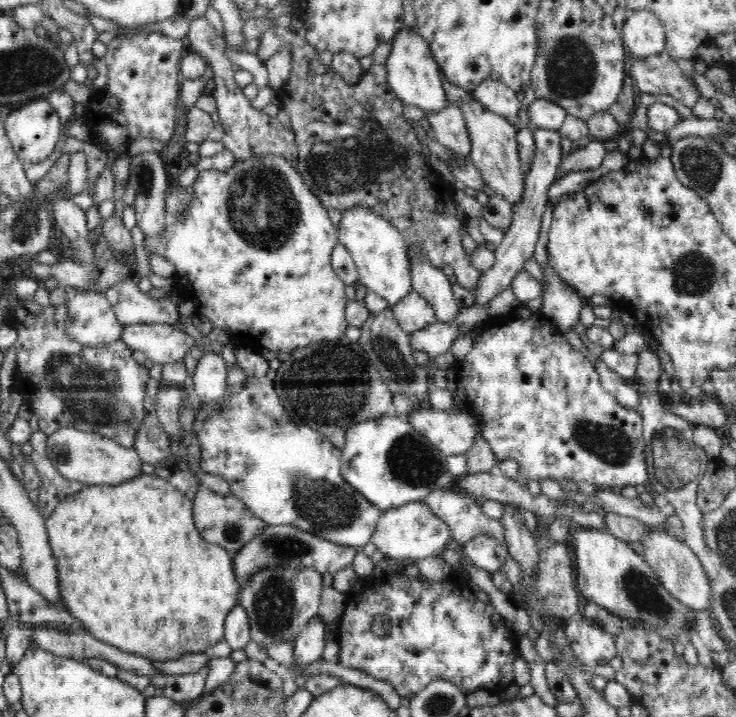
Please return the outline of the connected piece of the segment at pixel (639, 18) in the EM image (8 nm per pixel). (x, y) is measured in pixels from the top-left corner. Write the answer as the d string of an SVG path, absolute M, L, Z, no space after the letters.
M631 12L621 35L623 44L634 59L646 59L665 52L666 33L652 12Z

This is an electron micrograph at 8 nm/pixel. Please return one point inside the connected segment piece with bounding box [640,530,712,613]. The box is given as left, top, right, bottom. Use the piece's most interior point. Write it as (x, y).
(681, 573)

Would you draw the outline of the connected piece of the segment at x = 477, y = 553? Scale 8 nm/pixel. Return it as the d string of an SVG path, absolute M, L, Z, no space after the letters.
M478 536L463 546L471 563L491 574L500 570L504 566L504 560L508 558L505 545L494 537Z

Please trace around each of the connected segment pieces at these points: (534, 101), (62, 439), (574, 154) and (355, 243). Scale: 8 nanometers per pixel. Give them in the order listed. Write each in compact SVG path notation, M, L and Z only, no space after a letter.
M530 97L525 107L530 118L529 128L558 131L569 116L559 104L550 100Z
M64 426L48 435L46 448L47 458L52 460L63 478L85 485L118 485L143 474L143 461L134 449L124 448L114 440L73 426Z
M592 139L584 147L573 147L566 158L561 159L562 164L558 169L556 178L570 174L570 172L584 172L584 170L594 170L604 162L606 148L604 140Z
M351 208L341 213L337 234L339 242L351 253L362 284L384 298L388 309L394 308L413 289L403 236L390 221L372 209Z

